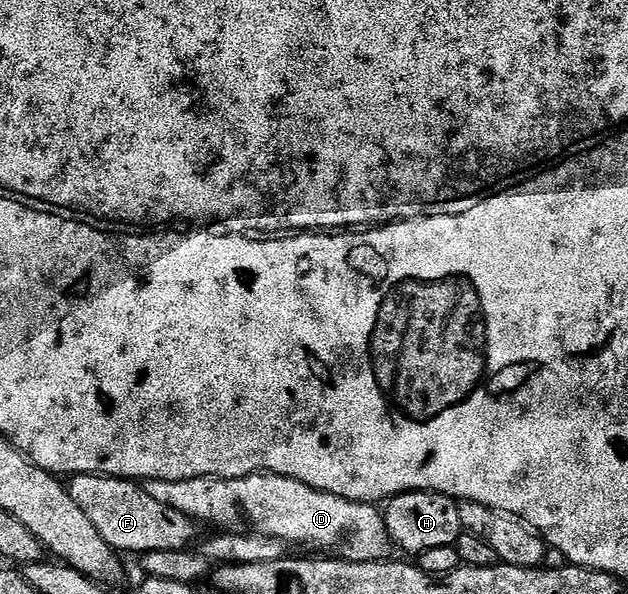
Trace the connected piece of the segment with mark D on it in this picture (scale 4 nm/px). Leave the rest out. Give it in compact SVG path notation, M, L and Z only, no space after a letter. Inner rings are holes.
M258 474L256 476L238 476L236 480L219 480L212 476L200 476L194 480L146 480L143 484L147 494L155 498L155 502L163 502L168 508L179 510L193 520L209 524L218 524L221 530L230 526L248 526L254 532L262 532L264 536L279 538L286 545L310 544L313 548L331 548L341 544L349 536L348 555L355 560L383 560L390 555L391 541L385 528L385 517L377 504L360 504L347 498L339 498L335 494L327 494L315 490L298 480L286 476Z

